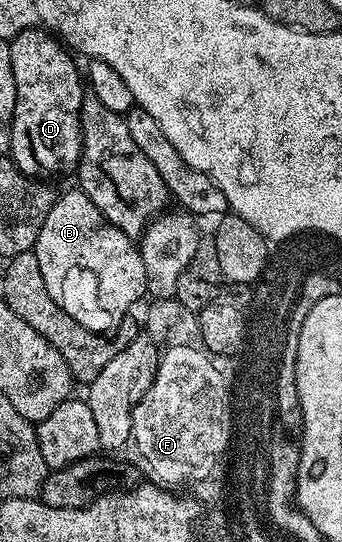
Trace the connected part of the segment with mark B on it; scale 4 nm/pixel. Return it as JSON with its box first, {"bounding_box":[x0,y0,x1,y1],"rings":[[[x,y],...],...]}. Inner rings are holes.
{"bounding_box":[33,189,147,332],"rings":[[[80,189],[67,191],[56,198],[49,209],[49,217],[45,217],[45,225],[41,225],[41,233],[37,233],[33,250],[37,265],[41,265],[41,277],[45,277],[45,289],[49,289],[49,297],[53,297],[53,301],[57,301],[57,305],[61,305],[61,309],[73,317],[73,321],[85,325],[85,329],[90,331],[114,332],[120,321],[128,318],[130,311],[127,310],[139,298],[147,295],[145,261],[136,240],[111,224]]]}

